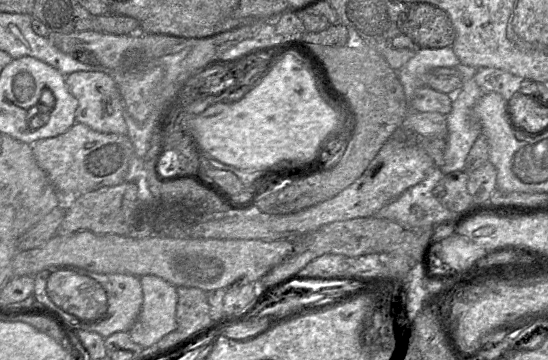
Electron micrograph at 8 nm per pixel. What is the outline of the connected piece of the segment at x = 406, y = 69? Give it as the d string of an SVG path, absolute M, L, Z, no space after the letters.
M452 46L420 48L418 52L397 71L405 98L410 102L417 88L423 86L424 74L438 67L455 68L460 64Z

